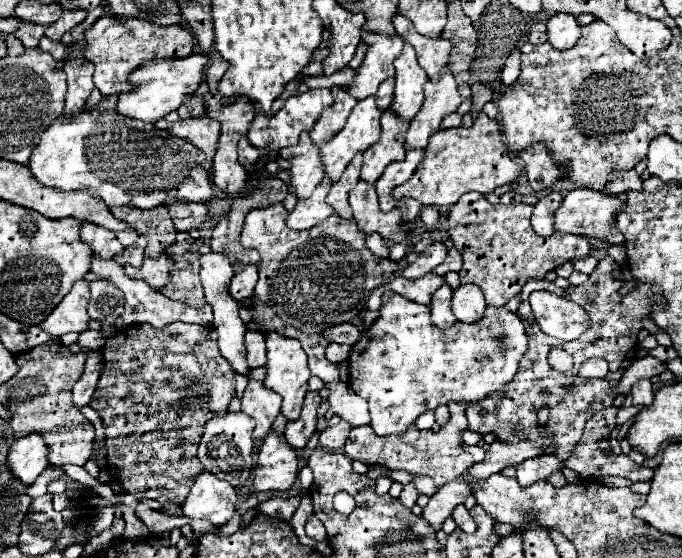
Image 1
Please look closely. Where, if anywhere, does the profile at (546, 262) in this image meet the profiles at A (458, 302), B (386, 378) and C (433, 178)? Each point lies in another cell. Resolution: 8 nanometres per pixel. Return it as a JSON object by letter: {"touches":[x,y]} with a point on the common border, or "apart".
{"A":{"touches":[478,287]},"B":{"touches":[496,306]},"C":{"touches":[465,194]}}

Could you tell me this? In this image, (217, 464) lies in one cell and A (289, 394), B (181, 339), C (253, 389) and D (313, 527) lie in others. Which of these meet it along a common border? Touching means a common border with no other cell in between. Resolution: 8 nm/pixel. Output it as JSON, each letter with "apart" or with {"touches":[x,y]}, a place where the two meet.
{"A":"apart","B":{"touches":[202,435]},"C":{"touches":[252,419]},"D":"apart"}

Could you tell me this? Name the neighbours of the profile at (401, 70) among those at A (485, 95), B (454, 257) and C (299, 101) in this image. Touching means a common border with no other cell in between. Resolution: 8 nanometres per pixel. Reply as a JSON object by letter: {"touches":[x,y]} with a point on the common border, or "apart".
{"A":"apart","B":"apart","C":"apart"}

